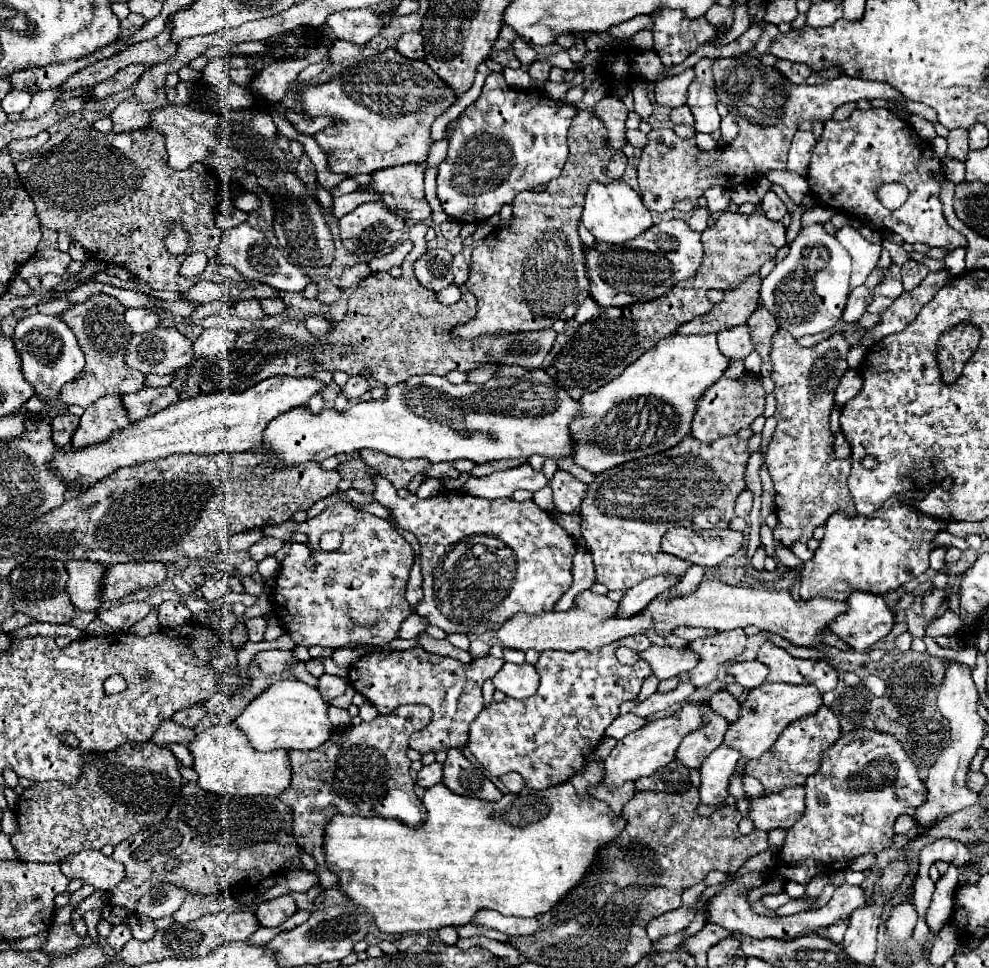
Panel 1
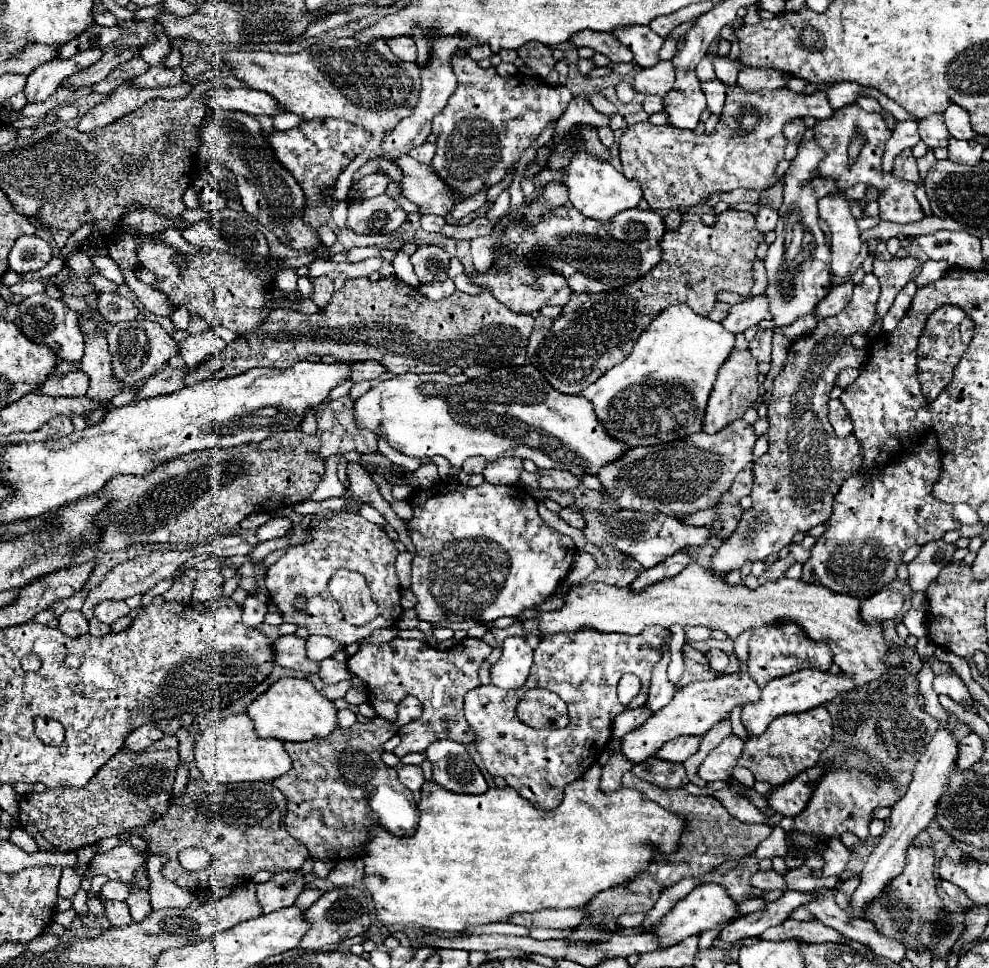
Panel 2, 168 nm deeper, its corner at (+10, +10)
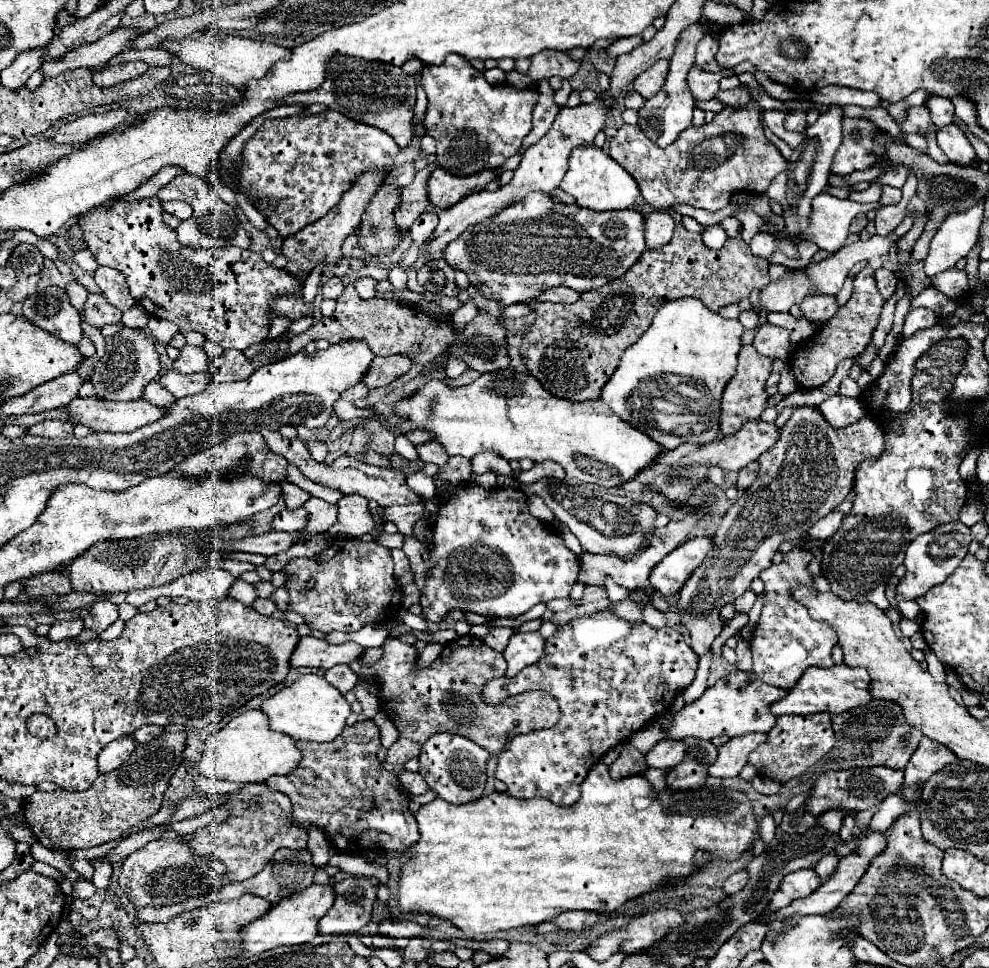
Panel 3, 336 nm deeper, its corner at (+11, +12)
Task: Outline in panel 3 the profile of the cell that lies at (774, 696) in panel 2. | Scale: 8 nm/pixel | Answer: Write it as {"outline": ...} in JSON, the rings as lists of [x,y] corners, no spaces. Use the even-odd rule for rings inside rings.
{"outline":[[[808,668],[798,684],[786,692],[786,696],[770,706],[770,714],[816,714],[816,712],[844,712],[856,706],[864,706],[870,700],[870,676],[866,668]]]}

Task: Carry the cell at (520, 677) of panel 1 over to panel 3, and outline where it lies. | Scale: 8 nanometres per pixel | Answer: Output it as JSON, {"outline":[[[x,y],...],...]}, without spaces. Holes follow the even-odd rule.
{"outline":[[[514,632],[504,650],[504,658],[508,662],[506,676],[514,678],[522,668],[538,662],[542,654],[544,638],[538,632]]]}

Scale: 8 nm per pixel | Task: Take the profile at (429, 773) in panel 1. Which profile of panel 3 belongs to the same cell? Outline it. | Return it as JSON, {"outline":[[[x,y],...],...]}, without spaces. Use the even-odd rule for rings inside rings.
{"outline":[[[404,770],[398,774],[398,780],[400,784],[410,792],[410,794],[424,794],[428,790],[428,784],[424,782],[424,778],[418,774],[418,772],[410,772],[410,770]]]}

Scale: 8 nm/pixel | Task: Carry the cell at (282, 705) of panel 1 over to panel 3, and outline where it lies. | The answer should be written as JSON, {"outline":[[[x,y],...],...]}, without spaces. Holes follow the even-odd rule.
{"outline":[[[304,674],[294,684],[284,686],[280,692],[266,698],[260,710],[268,716],[270,730],[288,734],[294,740],[304,740],[304,742],[334,740],[342,732],[346,718],[352,712],[344,696],[330,684],[326,684],[326,680],[320,674]]]}

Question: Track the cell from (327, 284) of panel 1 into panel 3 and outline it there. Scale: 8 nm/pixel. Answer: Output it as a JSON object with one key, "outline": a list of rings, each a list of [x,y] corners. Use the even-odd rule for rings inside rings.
{"outline":[[[338,276],[328,278],[328,280],[322,284],[322,288],[320,288],[324,300],[336,300],[336,298],[342,294],[342,290],[344,290],[344,284],[342,284],[342,280],[340,280]]]}

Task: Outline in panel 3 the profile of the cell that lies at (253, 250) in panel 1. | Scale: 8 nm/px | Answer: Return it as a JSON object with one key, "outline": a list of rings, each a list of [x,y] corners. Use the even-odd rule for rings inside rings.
{"outline":[[[186,174],[184,178],[182,178],[182,176],[176,176],[170,184],[188,186],[188,192],[196,192],[196,194],[194,194],[196,200],[190,200],[190,204],[192,204],[192,208],[194,208],[194,214],[192,214],[188,220],[180,222],[180,226],[176,228],[178,240],[180,240],[184,246],[190,246],[190,248],[220,248],[220,246],[250,248],[252,238],[250,238],[248,232],[242,228],[242,224],[240,224],[234,208],[228,206],[226,202],[222,202],[222,200],[210,190],[210,186],[208,186],[204,180]]]}

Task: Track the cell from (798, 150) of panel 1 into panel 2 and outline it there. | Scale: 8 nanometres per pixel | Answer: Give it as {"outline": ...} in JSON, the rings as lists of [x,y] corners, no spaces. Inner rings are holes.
{"outline":[[[791,120],[791,122],[787,122],[785,128],[783,128],[785,138],[787,138],[787,140],[795,140],[795,142],[801,142],[803,132],[805,132],[803,120]]]}

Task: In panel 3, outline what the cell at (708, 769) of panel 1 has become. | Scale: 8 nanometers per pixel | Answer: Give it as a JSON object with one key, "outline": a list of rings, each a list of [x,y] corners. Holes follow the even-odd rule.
{"outline":[[[744,734],[744,736],[730,738],[726,744],[718,748],[718,758],[708,768],[708,774],[718,778],[738,776],[748,760],[748,754],[764,740],[766,740],[766,734]]]}

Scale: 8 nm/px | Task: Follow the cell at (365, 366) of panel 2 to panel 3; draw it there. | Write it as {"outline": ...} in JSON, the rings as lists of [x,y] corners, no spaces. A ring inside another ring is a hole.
{"outline":[[[388,356],[388,358],[374,358],[366,376],[362,378],[362,382],[368,388],[376,388],[376,386],[386,386],[390,384],[394,378],[406,374],[412,368],[410,360],[406,356]]]}

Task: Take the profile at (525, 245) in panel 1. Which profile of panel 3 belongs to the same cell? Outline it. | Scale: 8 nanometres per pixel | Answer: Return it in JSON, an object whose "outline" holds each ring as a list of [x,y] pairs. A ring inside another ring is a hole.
{"outline":[[[556,286],[556,288],[548,288],[546,292],[542,292],[542,296],[538,296],[538,302],[568,302],[568,304],[572,304],[578,298],[580,298],[580,294],[576,290]]]}

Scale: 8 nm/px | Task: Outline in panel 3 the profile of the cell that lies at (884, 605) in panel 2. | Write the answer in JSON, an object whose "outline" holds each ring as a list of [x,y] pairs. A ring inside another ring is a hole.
{"outline":[[[960,522],[942,524],[942,526],[934,528],[934,532],[918,536],[918,540],[914,540],[914,544],[910,544],[910,548],[906,550],[903,562],[906,574],[896,586],[896,600],[898,602],[916,600],[916,598],[924,596],[932,586],[944,582],[958,568],[962,558],[966,556],[970,540],[972,540],[970,538],[970,528],[960,524]]]}

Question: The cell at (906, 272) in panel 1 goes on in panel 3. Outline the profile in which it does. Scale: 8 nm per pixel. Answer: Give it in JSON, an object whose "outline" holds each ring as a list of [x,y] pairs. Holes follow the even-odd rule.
{"outline":[[[878,268],[876,270],[876,282],[878,282],[878,290],[880,290],[882,298],[890,300],[894,290],[896,290],[896,282],[898,282],[896,276],[890,270],[886,270],[886,268]]]}

